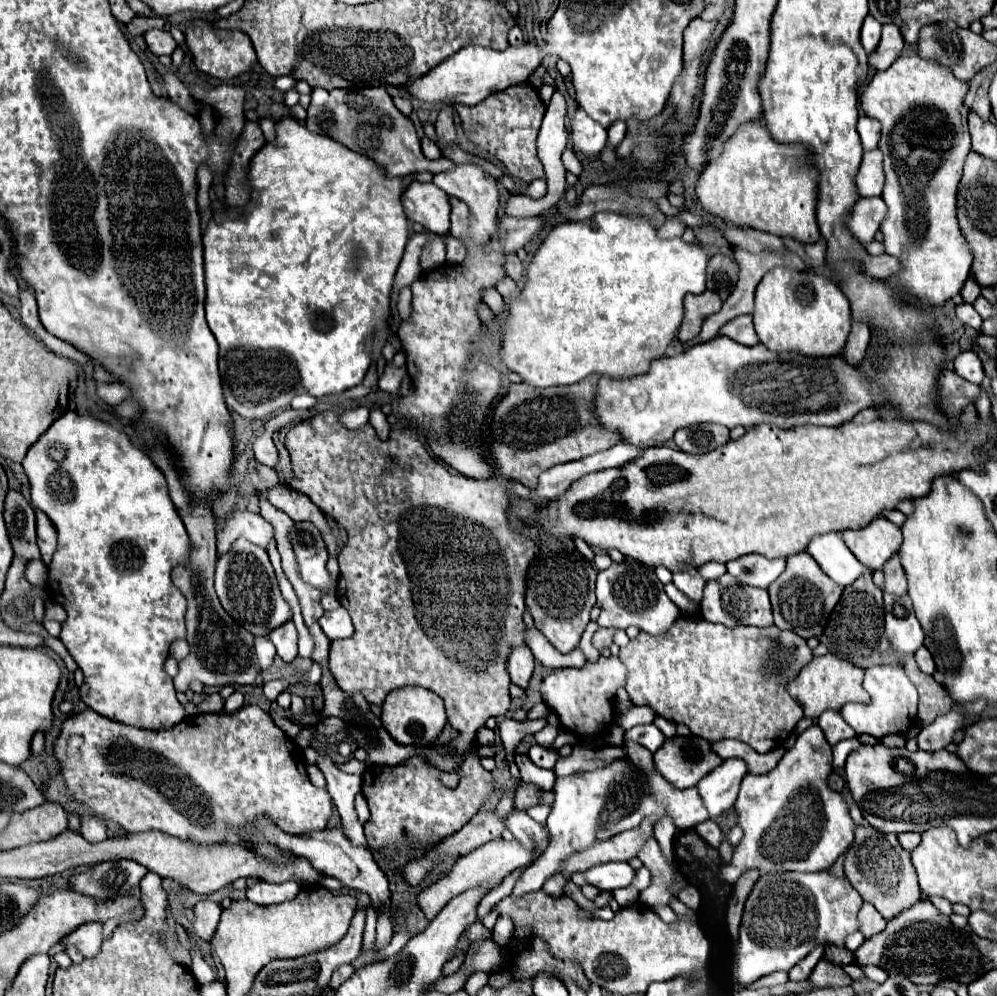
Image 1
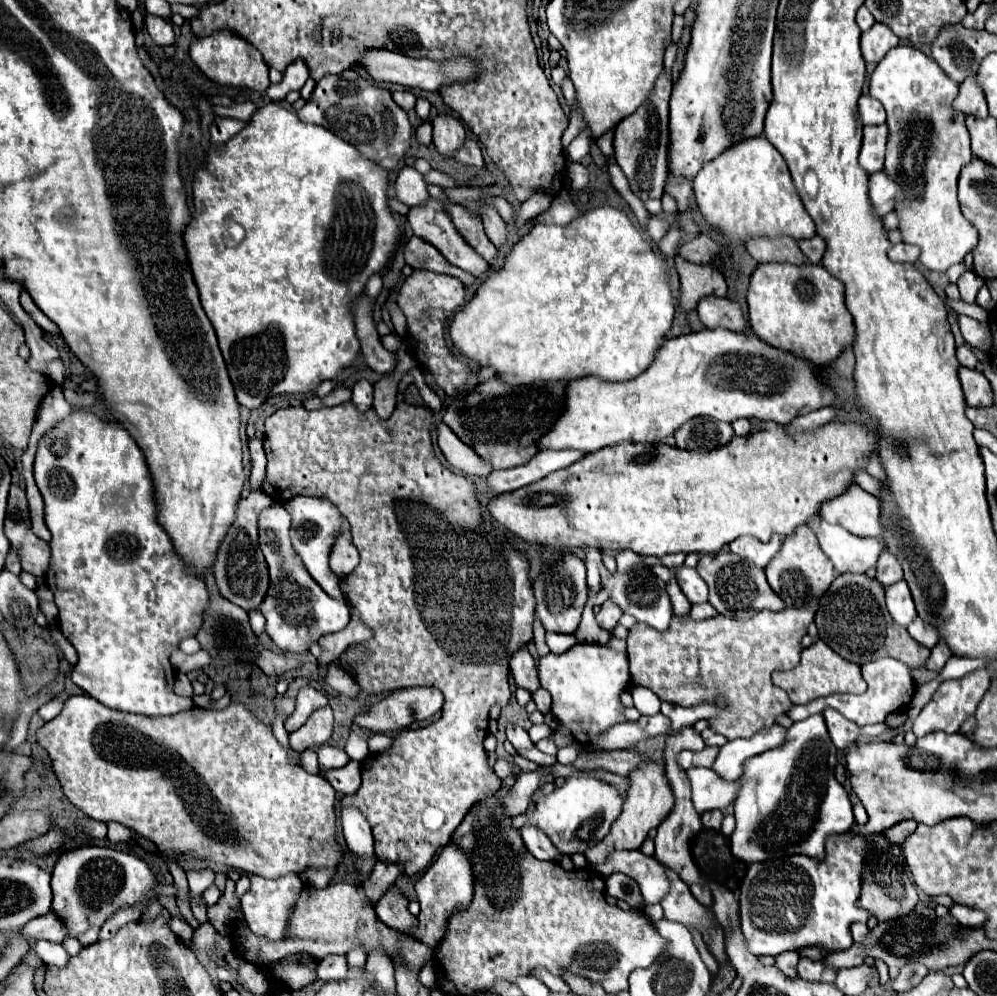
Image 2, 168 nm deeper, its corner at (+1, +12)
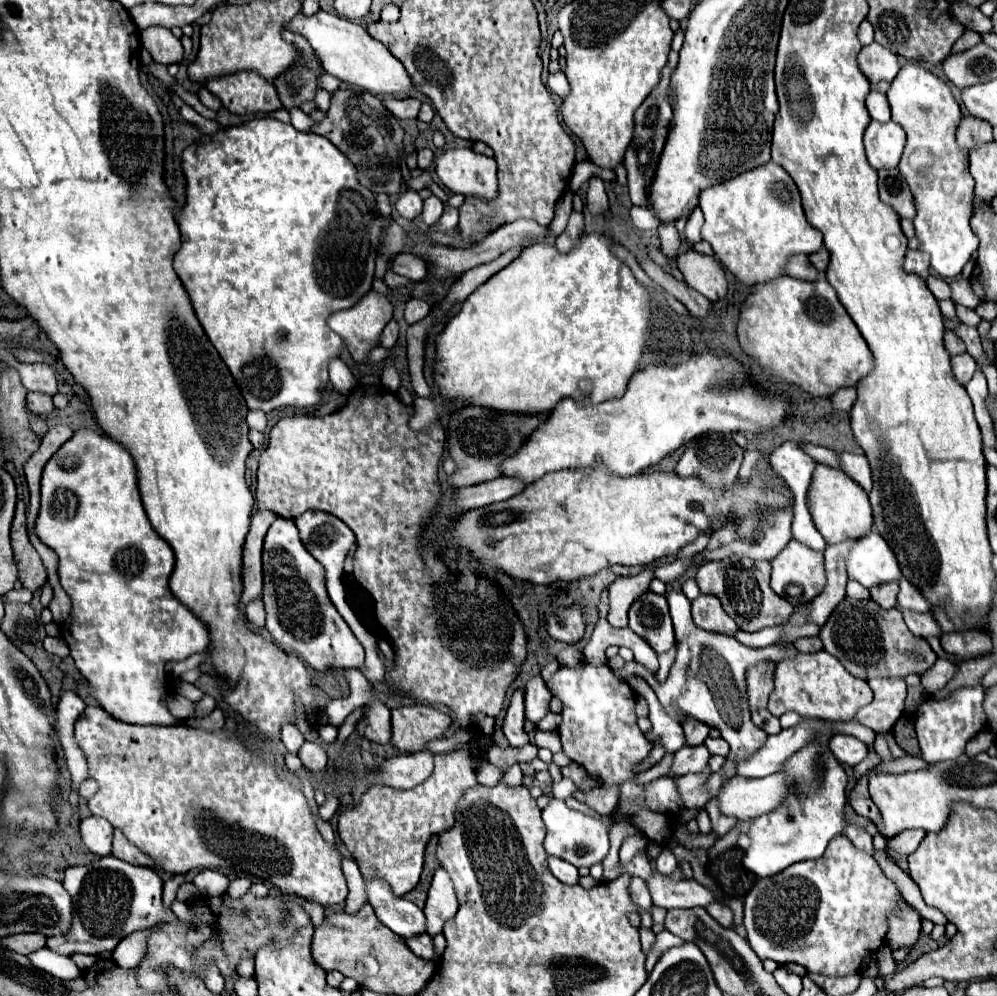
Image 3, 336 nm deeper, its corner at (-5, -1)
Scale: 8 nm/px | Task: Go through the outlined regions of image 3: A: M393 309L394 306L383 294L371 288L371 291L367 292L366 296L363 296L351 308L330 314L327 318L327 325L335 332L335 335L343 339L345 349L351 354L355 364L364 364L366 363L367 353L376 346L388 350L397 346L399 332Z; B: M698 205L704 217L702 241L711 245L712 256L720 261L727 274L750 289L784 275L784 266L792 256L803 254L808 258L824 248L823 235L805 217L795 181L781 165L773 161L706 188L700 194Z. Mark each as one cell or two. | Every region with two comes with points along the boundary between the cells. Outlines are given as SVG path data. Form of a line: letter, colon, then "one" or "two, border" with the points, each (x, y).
A: two, border (394, 318), (380, 332), (377, 341), (378, 345)
B: one

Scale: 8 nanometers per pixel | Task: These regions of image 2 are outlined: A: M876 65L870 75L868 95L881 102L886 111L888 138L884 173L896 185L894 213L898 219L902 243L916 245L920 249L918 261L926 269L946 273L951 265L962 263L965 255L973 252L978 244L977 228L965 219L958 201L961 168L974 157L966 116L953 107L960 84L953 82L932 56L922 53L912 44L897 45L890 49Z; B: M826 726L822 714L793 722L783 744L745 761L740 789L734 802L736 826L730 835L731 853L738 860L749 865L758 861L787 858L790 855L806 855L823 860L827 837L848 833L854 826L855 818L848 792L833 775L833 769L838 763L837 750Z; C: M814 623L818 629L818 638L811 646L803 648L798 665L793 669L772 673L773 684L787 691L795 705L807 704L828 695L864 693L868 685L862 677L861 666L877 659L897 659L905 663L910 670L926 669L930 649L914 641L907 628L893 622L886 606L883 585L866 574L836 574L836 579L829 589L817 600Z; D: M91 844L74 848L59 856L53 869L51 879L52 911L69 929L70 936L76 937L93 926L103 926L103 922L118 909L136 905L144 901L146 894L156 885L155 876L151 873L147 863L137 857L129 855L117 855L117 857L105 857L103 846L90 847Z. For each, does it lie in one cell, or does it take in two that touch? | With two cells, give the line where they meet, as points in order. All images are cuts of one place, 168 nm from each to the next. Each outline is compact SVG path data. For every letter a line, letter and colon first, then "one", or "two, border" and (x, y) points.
A: one
B: one
C: two, border (817, 639), (825, 642), (841, 657), (855, 662), (860, 667)
D: one

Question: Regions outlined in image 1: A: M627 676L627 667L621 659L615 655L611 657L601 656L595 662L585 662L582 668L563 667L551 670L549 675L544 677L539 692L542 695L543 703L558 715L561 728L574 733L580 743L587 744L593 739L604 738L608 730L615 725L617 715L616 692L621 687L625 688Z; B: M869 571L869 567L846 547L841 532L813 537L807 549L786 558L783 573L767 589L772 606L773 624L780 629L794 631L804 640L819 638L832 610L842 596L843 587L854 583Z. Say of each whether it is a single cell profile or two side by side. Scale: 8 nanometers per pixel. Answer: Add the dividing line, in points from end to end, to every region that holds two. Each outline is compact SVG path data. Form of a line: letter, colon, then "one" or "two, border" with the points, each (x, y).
A: one
B: two, border (805, 549), (819, 567), (842, 588)

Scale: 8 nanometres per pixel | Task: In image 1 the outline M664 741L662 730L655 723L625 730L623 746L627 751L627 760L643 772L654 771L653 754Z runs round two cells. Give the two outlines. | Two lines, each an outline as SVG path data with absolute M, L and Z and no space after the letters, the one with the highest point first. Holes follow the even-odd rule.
M640 725L625 730L623 742L634 742L646 747L652 754L664 744L665 737L662 730L655 725Z
M623 742L623 746L627 751L627 760L630 760L635 767L638 767L643 772L654 771L653 754L634 742Z

